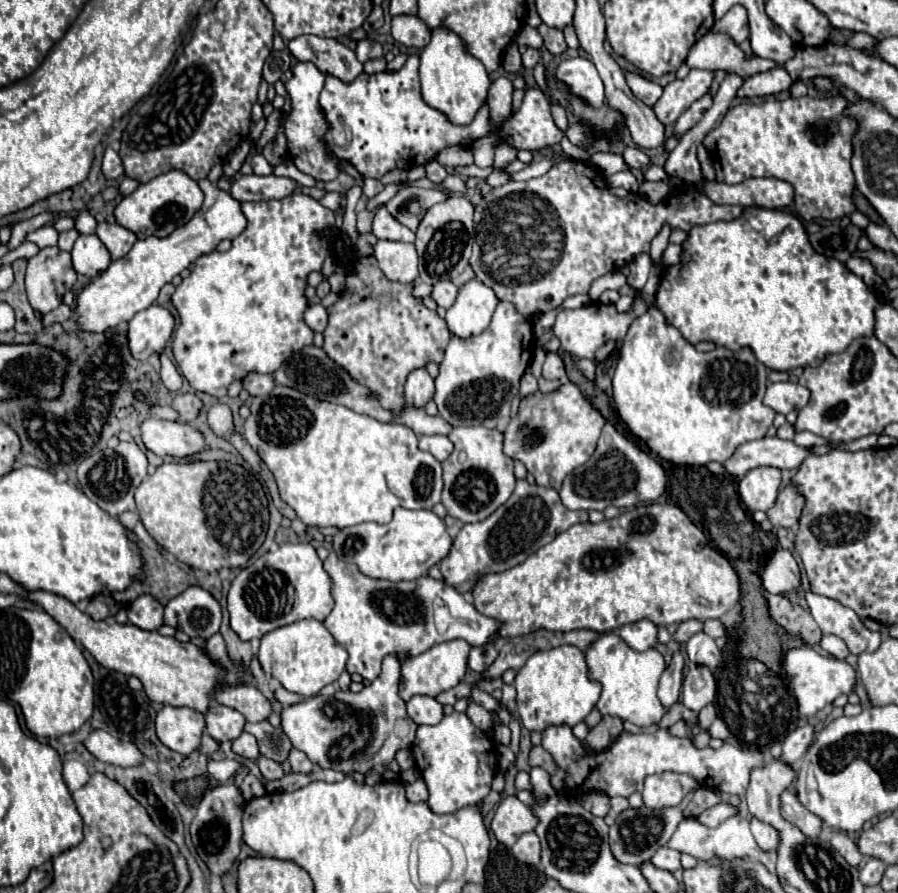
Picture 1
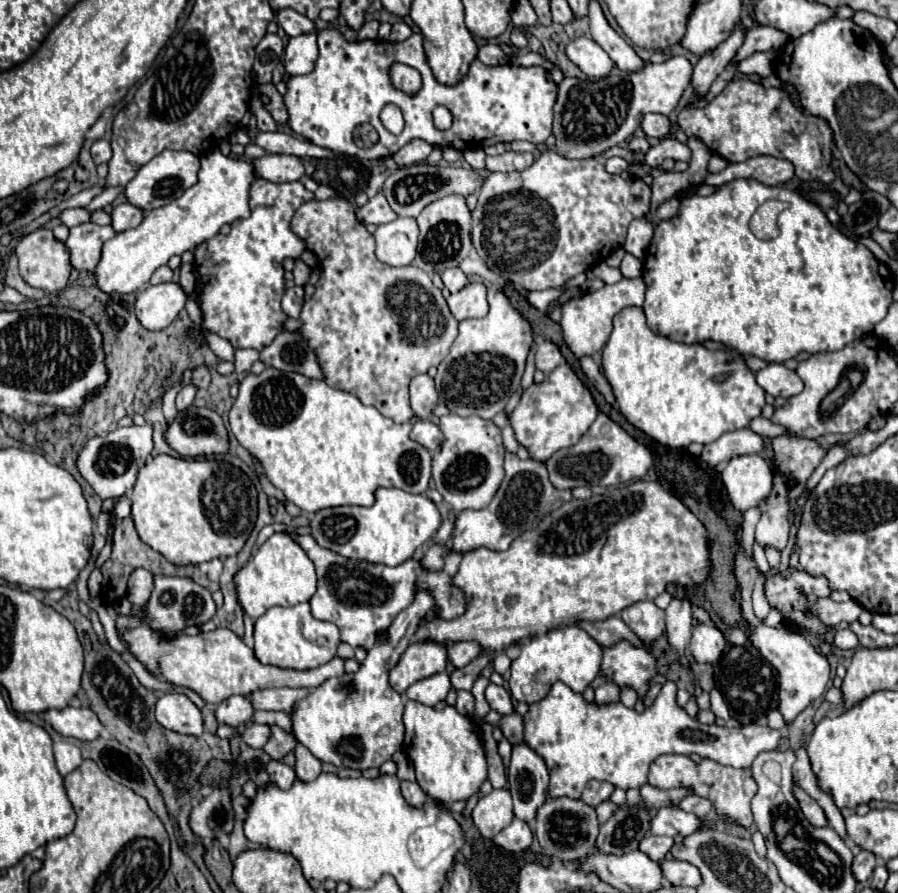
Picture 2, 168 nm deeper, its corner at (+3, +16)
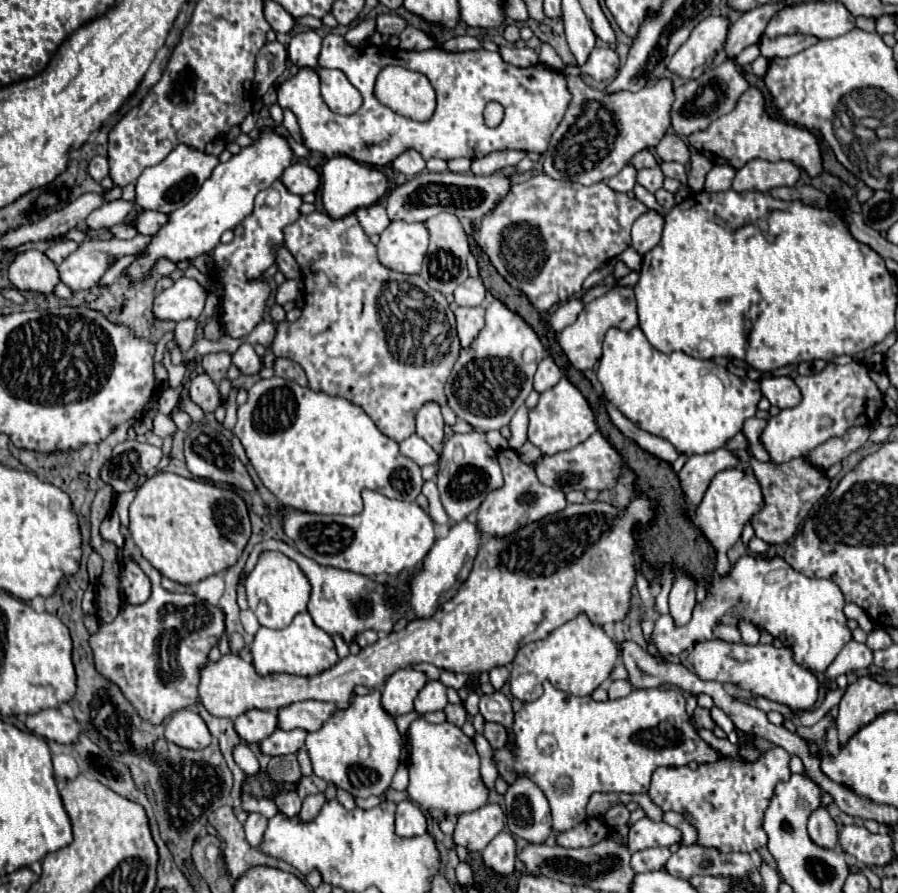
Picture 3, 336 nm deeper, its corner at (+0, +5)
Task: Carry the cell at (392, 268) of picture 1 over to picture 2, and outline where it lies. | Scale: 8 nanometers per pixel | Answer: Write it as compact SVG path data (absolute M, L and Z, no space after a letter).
M397 218L393 222L381 224L375 230L377 258L391 266L407 266L417 254L419 228L415 218Z

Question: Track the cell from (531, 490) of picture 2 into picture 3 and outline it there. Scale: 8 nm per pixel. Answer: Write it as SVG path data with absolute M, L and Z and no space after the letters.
M504 449L498 453L500 459L500 467L504 473L504 485L492 493L488 493L488 497L484 499L484 503L478 509L478 517L476 517L476 525L480 527L480 531L484 535L492 535L492 537L506 537L510 533L514 533L516 529L538 521L546 515L558 513L566 507L566 497L562 491L556 491L552 487L546 487L538 481L536 471L532 465L526 465L524 461L520 461L518 453L514 449Z

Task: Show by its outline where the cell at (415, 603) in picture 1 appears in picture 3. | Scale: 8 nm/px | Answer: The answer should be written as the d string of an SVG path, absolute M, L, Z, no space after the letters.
M276 539L262 541L252 549L252 553L248 555L248 561L242 569L242 577L246 577L254 569L258 555L262 551L268 551L268 549L280 551L298 563L300 571L306 575L306 579L310 583L310 615L312 615L314 623L330 635L340 633L346 639L346 643L354 641L356 633L364 631L364 629L390 633L394 629L394 625L406 615L406 603L404 601L400 601L400 609L394 607L392 601L384 601L384 585L380 585L380 583L376 583L364 575L358 575L358 573L350 573L350 571L342 571L342 569L334 569L334 567L322 567L314 559L304 557L294 547L286 545L284 541L276 541Z

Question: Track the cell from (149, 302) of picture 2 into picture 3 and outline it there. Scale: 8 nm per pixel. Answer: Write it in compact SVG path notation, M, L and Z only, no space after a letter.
M180 277L174 281L174 285L166 291L162 291L156 301L154 301L154 315L158 319L172 319L172 321L182 321L182 319L198 319L204 303L206 303L208 291L196 281L188 277Z

